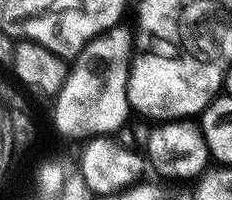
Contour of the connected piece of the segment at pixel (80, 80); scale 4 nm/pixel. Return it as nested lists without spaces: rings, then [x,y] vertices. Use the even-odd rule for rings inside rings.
[[[119,26],[104,30],[69,65],[66,81],[58,91],[54,104],[54,124],[62,136],[93,138],[110,136],[131,119],[128,102],[128,74],[132,55],[132,32]]]

